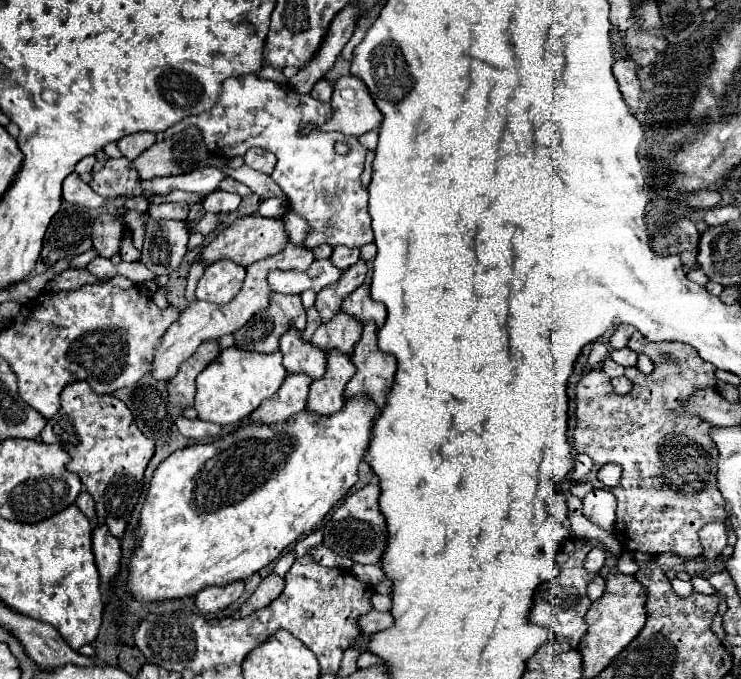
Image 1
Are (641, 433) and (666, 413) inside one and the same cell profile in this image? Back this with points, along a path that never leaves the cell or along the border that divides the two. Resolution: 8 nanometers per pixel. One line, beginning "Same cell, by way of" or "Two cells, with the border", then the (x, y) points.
Same cell, by way of (656, 427)

